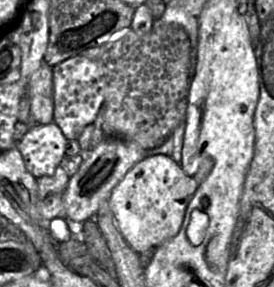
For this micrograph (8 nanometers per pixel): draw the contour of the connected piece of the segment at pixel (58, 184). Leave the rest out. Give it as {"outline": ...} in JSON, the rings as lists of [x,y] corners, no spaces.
{"outline":[[[60,164],[53,175],[37,179],[38,211],[43,219],[67,219],[64,196],[70,177]]]}

